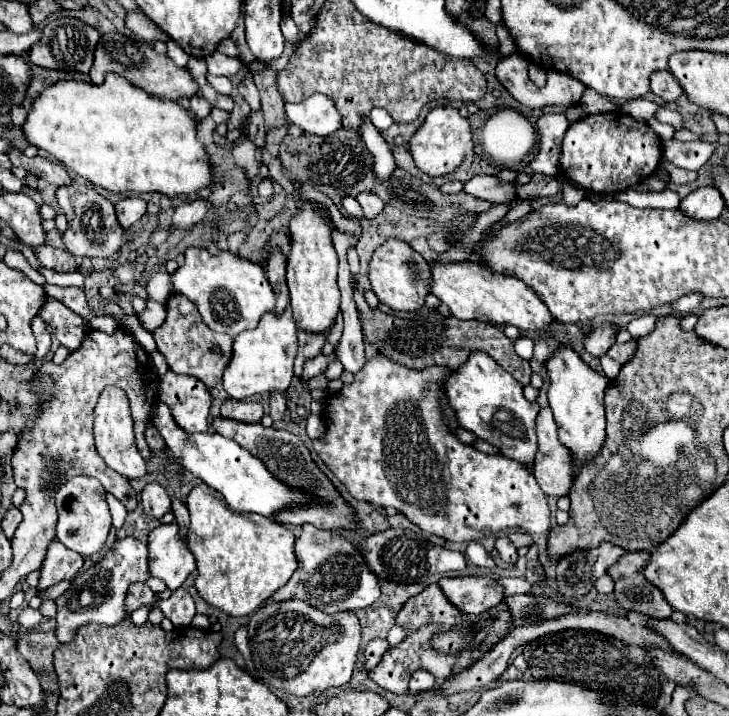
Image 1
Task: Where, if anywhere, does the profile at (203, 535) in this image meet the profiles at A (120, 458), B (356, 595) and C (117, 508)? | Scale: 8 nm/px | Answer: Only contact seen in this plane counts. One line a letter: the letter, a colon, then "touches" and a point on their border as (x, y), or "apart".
A: apart
B: touches (292, 574)
C: apart

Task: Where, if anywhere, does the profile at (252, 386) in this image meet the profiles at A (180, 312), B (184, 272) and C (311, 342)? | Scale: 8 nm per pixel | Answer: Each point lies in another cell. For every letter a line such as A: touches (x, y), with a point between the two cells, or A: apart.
A: touches (229, 360)
B: touches (255, 327)
C: touches (296, 352)

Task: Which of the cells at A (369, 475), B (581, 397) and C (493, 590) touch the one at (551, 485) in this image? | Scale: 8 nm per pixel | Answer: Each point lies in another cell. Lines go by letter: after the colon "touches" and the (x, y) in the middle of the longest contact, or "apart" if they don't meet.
A: touches (537, 483)
B: touches (559, 437)
C: apart

